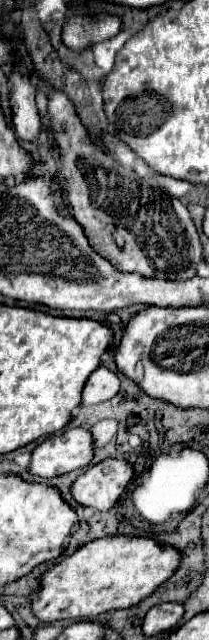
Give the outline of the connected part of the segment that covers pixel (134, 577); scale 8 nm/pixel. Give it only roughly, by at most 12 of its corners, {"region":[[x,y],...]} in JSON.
{"region":[[103,536],[49,568],[43,624],[95,618],[151,596],[181,554]]}

